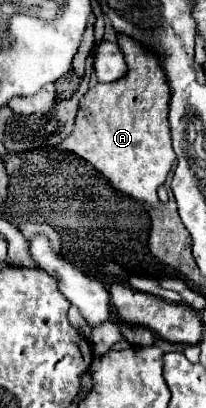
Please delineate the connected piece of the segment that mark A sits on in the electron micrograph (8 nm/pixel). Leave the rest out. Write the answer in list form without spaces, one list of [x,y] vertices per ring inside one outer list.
[[[126,35],[118,37],[118,45],[128,63],[126,77],[116,83],[98,83],[88,89],[80,101],[72,135],[56,147],[72,151],[92,163],[116,191],[156,207],[160,203],[156,189],[166,181],[176,159],[168,129],[170,89],[154,55],[146,53]]]

